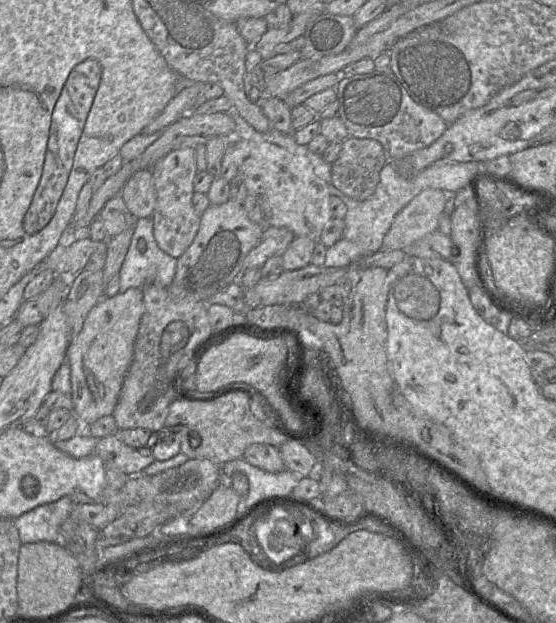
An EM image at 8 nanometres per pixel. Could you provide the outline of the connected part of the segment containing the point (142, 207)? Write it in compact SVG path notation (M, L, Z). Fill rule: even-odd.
M142 169L131 176L120 195L134 217L152 217L157 196L151 170Z

